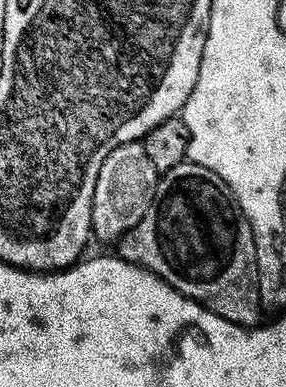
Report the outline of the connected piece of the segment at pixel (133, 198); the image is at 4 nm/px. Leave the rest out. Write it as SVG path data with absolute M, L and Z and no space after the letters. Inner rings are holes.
M141 141L126 142L110 150L110 154L106 154L106 162L102 162L102 170L98 170L98 182L94 182L92 236L116 242L131 228L138 226L138 222L144 217L144 211L154 199L157 183L156 167L154 162L150 162Z

